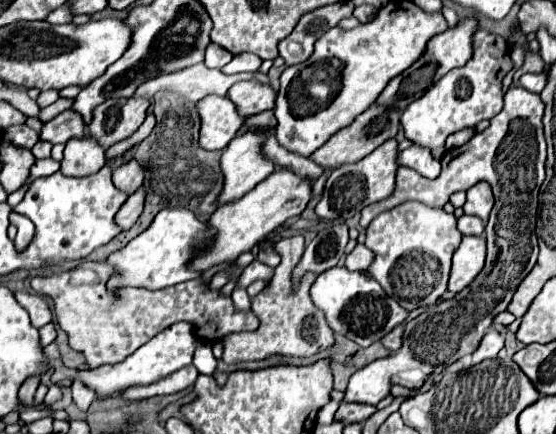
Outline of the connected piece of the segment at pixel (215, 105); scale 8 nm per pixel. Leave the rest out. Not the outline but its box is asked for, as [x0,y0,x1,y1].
[195,96,243,150]

